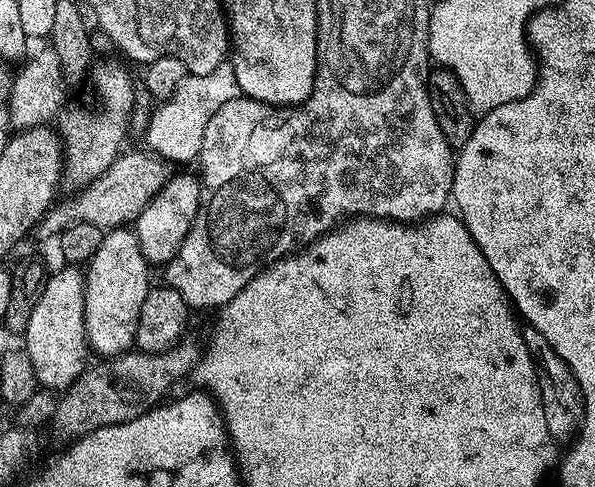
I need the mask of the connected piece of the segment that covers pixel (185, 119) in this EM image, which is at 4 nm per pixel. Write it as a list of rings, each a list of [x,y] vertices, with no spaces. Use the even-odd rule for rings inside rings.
[[[226,61],[212,70],[212,74],[189,75],[176,88],[172,99],[165,101],[148,128],[149,147],[163,159],[186,162],[201,155],[204,132],[212,117],[225,103],[241,95],[233,63]]]

